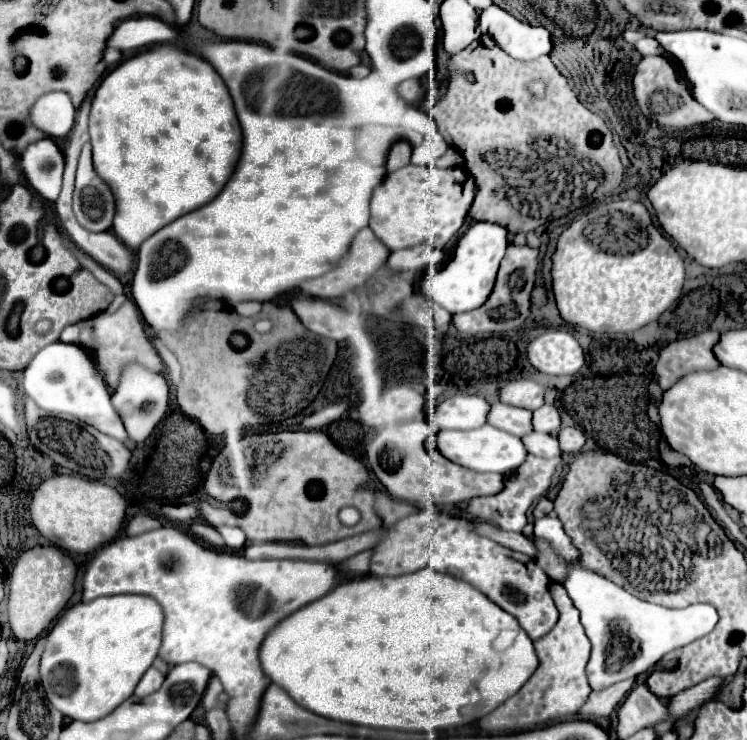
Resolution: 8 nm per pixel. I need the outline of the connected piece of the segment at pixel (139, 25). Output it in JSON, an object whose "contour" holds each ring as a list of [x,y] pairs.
{"contour":[[[136,17],[124,19],[108,39],[108,45],[120,51],[132,51],[150,45],[172,43],[176,37],[178,37],[176,29],[170,27],[168,23],[162,23],[160,19],[152,17]]]}

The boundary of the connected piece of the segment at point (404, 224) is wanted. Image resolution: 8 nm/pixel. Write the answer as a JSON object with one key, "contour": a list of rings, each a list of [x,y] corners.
{"contour":[[[406,165],[388,173],[372,191],[370,199],[370,229],[390,249],[398,251],[432,241],[444,247],[446,241],[462,227],[474,199],[474,179],[466,169],[430,169],[420,165]]]}

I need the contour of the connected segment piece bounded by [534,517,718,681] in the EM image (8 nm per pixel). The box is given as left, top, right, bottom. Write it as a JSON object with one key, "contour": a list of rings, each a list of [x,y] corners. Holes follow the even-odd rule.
{"contour":[[[542,517],[534,523],[534,535],[548,539],[556,553],[564,557],[572,569],[568,579],[564,581],[564,587],[574,601],[574,607],[580,611],[582,625],[588,629],[588,637],[592,641],[592,657],[588,663],[588,679],[590,681],[622,681],[634,675],[640,675],[648,671],[664,653],[684,647],[704,635],[708,635],[716,623],[718,623],[718,613],[712,605],[690,605],[686,609],[666,609],[662,605],[654,605],[648,601],[642,601],[622,587],[614,585],[612,581],[586,571],[578,565],[578,551],[574,549],[572,541],[562,529],[562,523],[558,517]],[[620,633],[628,633],[630,641],[638,647],[636,653],[630,655],[630,659],[620,659],[614,665],[608,661],[608,649],[612,647],[612,639],[618,637]]]}

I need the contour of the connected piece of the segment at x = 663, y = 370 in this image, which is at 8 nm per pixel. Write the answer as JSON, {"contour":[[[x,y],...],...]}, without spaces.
{"contour":[[[694,335],[688,339],[670,341],[664,349],[660,349],[660,357],[656,363],[656,375],[662,391],[672,387],[680,377],[692,371],[708,371],[716,369],[720,363],[712,353],[712,345],[716,337],[710,335]]]}

